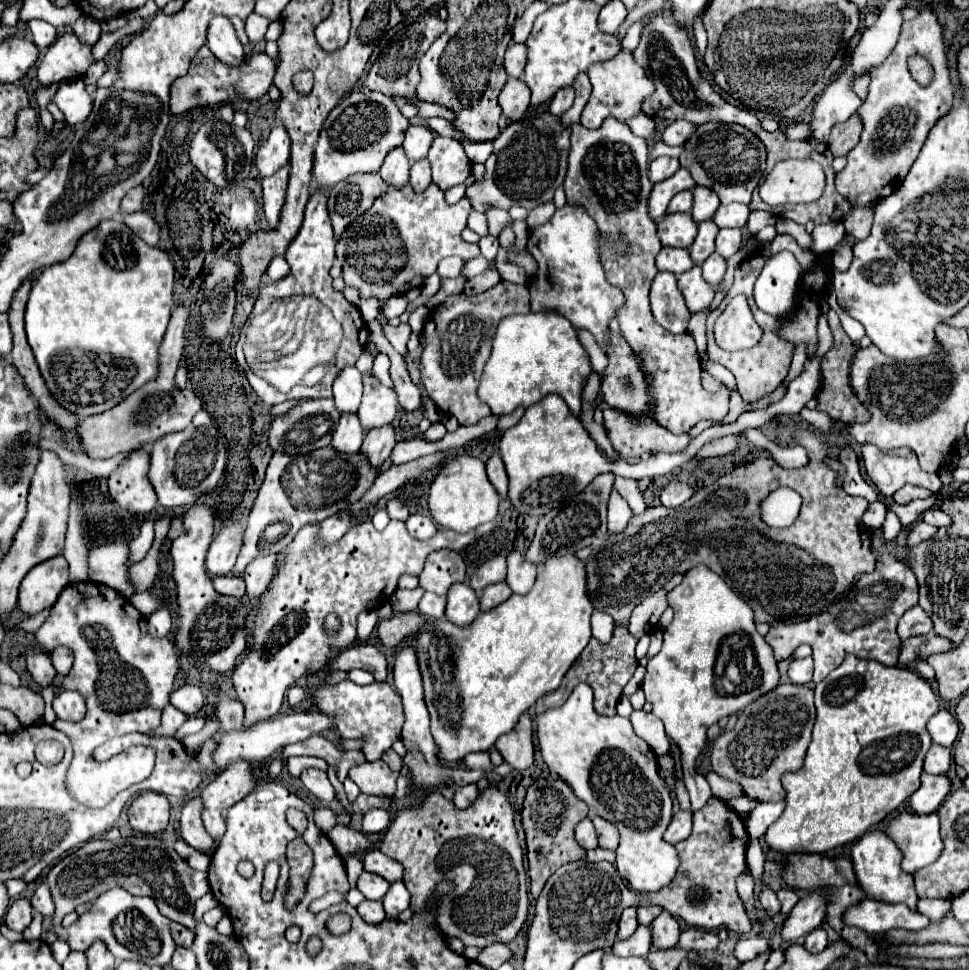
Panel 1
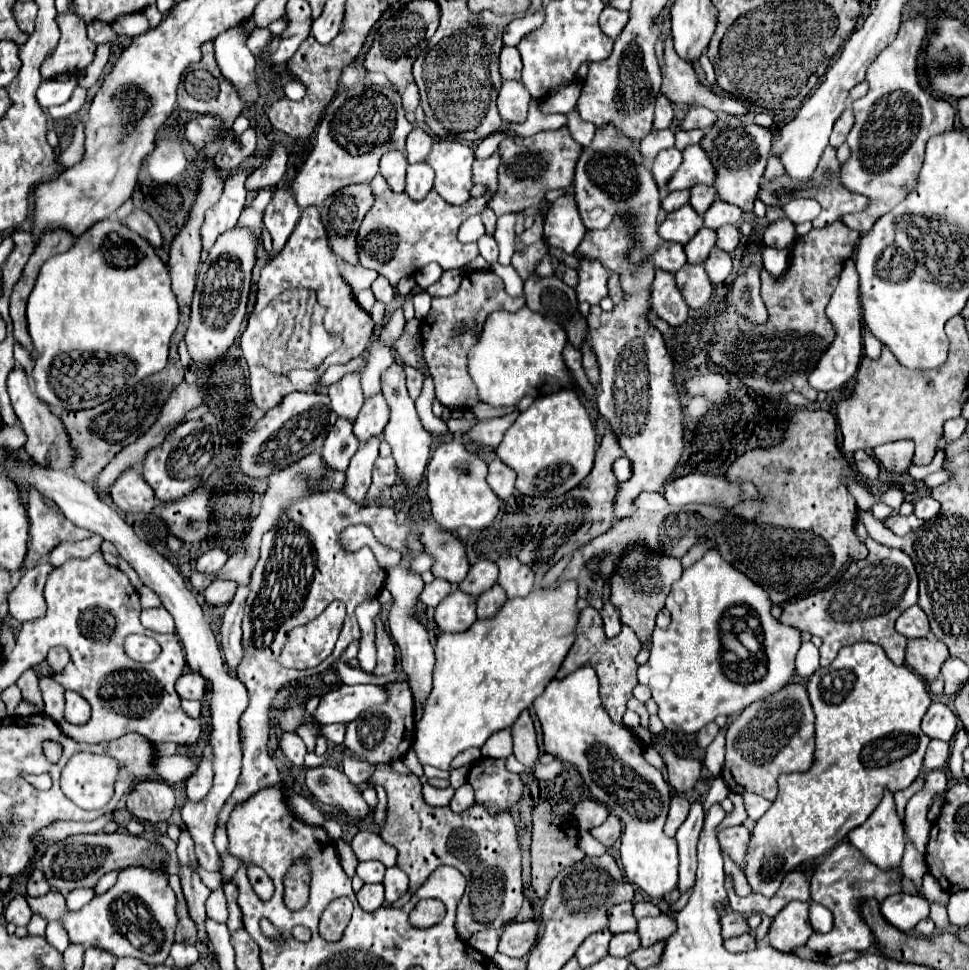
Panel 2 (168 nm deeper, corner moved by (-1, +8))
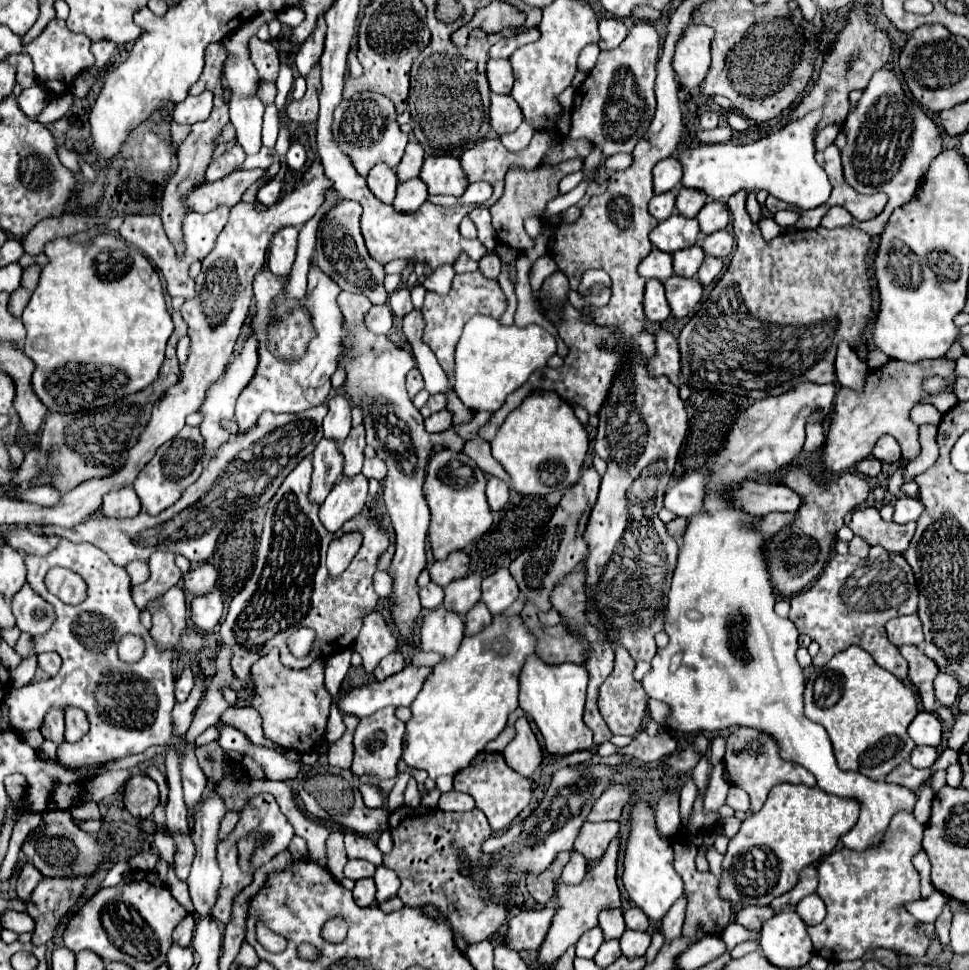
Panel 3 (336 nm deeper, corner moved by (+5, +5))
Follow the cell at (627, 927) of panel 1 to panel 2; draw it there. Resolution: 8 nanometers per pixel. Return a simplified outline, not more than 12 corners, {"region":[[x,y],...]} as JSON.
{"region":[[620,903],[608,913],[612,933],[634,931],[638,921],[632,903]]}

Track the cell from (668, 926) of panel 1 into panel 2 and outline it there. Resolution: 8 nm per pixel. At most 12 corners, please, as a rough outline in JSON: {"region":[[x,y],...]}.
{"region":[[666,913],[638,921],[642,947],[664,941],[676,931]]}

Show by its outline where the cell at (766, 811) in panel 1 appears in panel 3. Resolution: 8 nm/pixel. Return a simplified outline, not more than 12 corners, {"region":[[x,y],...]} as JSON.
{"region":[[730,786],[726,804],[746,814],[750,800],[742,788]]}

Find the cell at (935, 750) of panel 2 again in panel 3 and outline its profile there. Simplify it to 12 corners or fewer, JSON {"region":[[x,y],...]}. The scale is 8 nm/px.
{"region":[[916,746],[910,754],[914,768],[930,768],[938,754],[934,746]]}

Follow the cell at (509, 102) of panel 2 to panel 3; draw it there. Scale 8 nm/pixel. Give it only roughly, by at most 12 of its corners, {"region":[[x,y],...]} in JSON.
{"region":[[492,94],[490,126],[502,136],[522,124],[510,96]]}

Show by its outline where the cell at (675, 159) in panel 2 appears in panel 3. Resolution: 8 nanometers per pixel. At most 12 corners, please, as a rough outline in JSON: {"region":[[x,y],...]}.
{"region":[[676,158],[654,166],[654,192],[664,194],[682,182]]}

